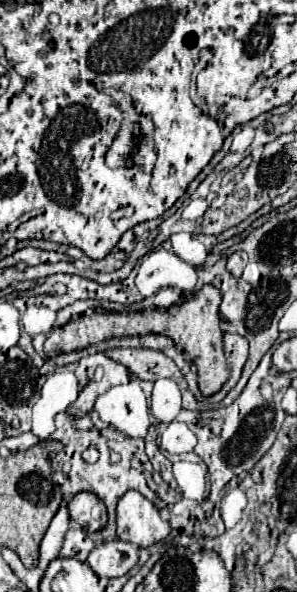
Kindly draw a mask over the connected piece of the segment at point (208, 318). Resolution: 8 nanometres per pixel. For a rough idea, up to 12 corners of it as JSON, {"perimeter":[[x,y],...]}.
{"perimeter":[[207,284],[171,308],[95,312],[53,330],[52,358],[113,336],[163,334],[211,396],[229,378],[221,294]]}

